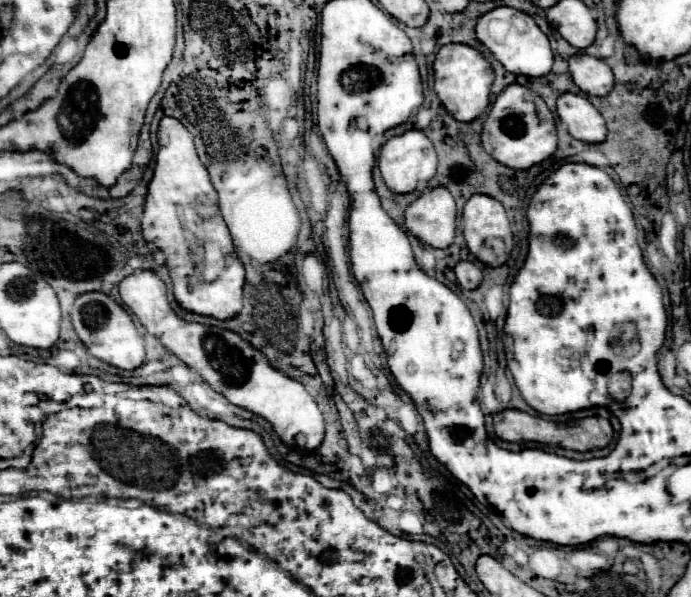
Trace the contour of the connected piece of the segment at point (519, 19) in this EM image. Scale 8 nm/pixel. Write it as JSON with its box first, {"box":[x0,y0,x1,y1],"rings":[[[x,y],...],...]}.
{"box":[476,6,552,78],"rings":[[[502,6],[482,14],[476,24],[476,36],[494,54],[494,58],[512,74],[536,78],[552,70],[552,50],[546,34],[536,26],[536,22],[528,14],[516,8]]]}

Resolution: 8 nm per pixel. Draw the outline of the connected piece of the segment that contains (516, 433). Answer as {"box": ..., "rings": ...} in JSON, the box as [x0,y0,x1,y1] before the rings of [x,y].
{"box":[494,410,612,452],"rings":[[[502,410],[502,412],[494,414],[494,432],[500,440],[506,440],[506,442],[520,442],[520,440],[540,442],[540,444],[548,444],[548,446],[578,450],[578,452],[586,452],[592,448],[604,448],[612,440],[612,426],[606,418],[600,418],[600,416],[584,418],[576,426],[560,426],[556,422],[550,422],[550,420],[544,420],[538,416],[530,416],[520,410]]]}

